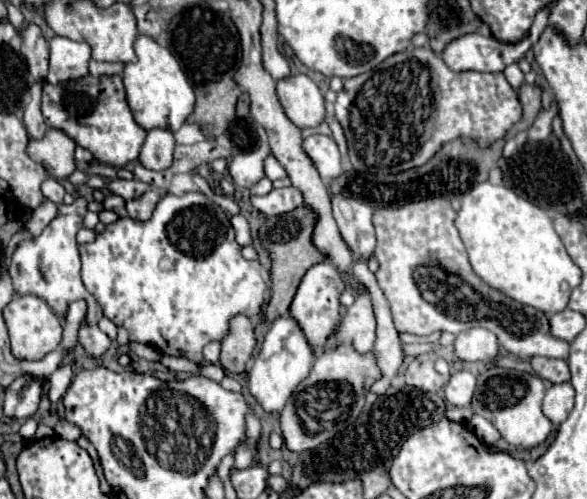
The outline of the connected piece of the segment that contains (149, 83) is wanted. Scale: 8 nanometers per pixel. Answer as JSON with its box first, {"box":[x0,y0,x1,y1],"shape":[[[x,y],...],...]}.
{"box":[122,35,194,133],"shape":[[[138,35],[134,41],[134,51],[138,55],[138,61],[128,63],[122,73],[128,105],[134,113],[134,119],[146,131],[162,127],[176,133],[184,125],[186,117],[194,111],[194,91],[182,73],[178,59],[166,47],[158,45],[152,37],[144,35]]]}

